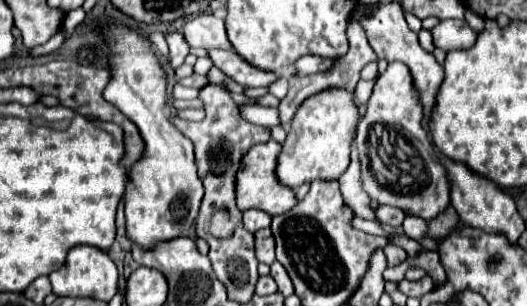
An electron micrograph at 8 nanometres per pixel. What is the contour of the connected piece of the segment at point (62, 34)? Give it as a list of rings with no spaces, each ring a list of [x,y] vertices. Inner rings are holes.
[[[60,28],[60,32],[58,32],[58,34],[54,34],[46,44],[42,44],[42,46],[34,48],[34,50],[32,50],[32,54],[34,54],[34,56],[48,54],[48,52],[52,52],[52,50],[60,48],[60,46],[62,46],[62,42],[64,42],[64,38],[66,38],[66,30],[64,30],[64,28]]]

